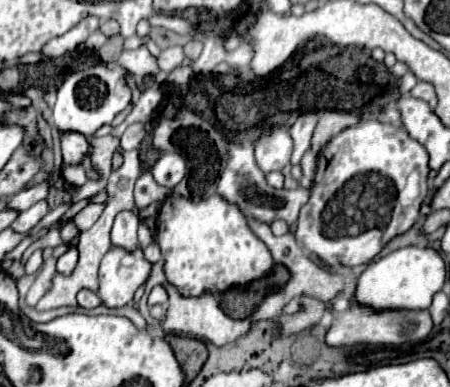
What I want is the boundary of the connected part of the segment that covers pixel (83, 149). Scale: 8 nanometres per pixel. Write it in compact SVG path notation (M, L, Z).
M63 133L61 153L63 153L65 167L77 165L77 163L83 163L83 159L91 155L91 143L87 137L83 137L79 133Z

